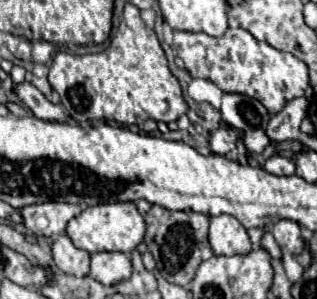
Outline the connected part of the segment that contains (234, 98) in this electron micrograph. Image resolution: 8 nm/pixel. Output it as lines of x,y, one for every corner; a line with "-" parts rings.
224,94
220,112
222,120
228,126
238,128
242,132
244,146
248,150
246,158
258,158
264,152
264,148
270,144
266,136
270,114
266,112
266,108
258,100
248,96

